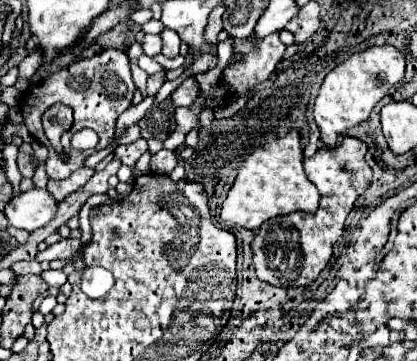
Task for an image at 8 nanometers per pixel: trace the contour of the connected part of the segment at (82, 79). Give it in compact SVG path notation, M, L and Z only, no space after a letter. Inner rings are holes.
M103 50L101 54L95 54L93 58L87 60L79 60L73 62L71 66L59 70L57 74L53 74L49 80L33 86L23 98L21 98L21 114L25 118L25 126L27 130L49 148L49 160L47 160L47 176L53 180L63 180L67 176L71 176L75 170L79 170L83 166L83 162L97 152L99 148L107 148L111 142L111 136L115 132L115 120L121 112L125 112L131 106L133 100L133 92L135 92L135 84L131 80L131 70L129 70L129 58L123 50ZM53 104L67 104L69 108L73 108L75 114L75 122L73 126L61 136L61 144L63 144L63 154L67 156L67 160L61 158L61 154L51 146L51 142L47 140L43 126L41 126L41 116L43 112L53 106ZM83 128L91 128L99 134L99 144L95 150L87 150L87 152L73 152L69 146L69 140L75 132L83 130Z

